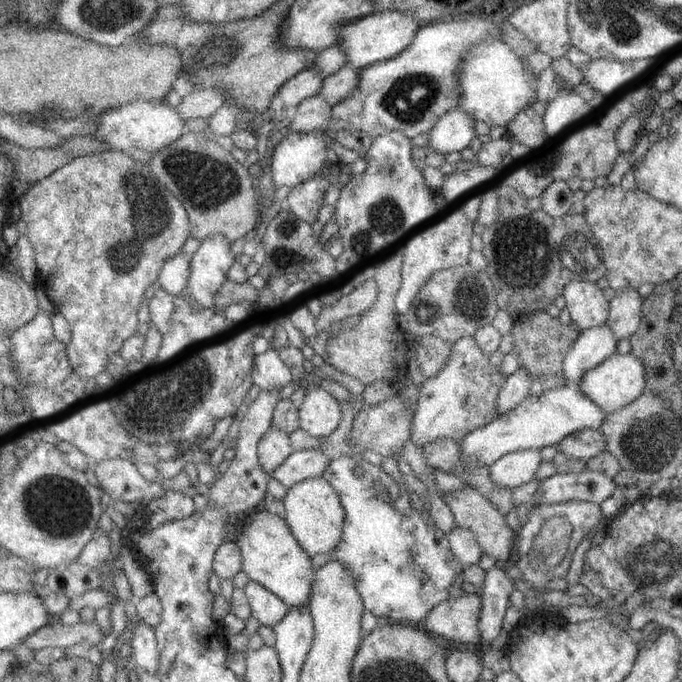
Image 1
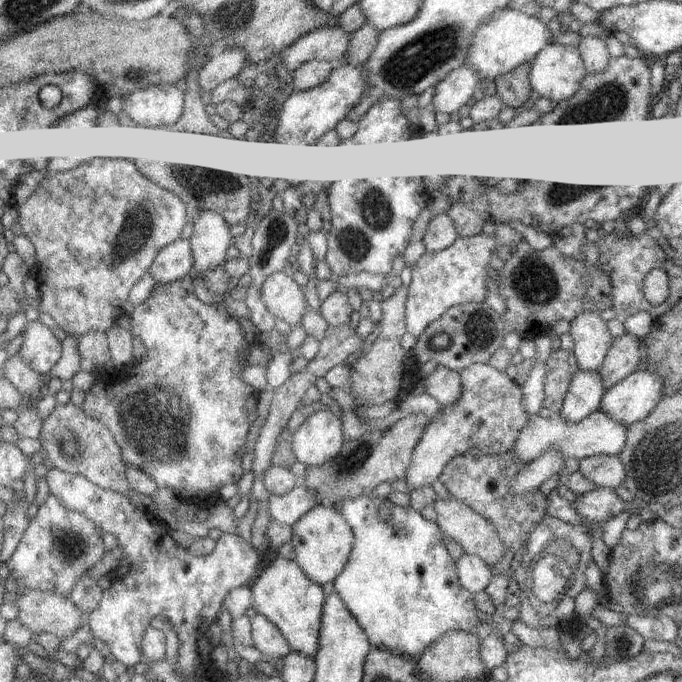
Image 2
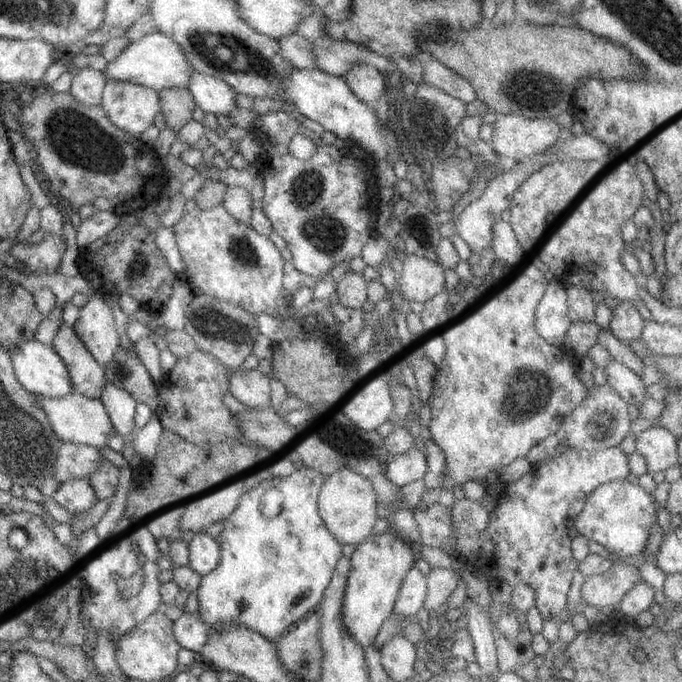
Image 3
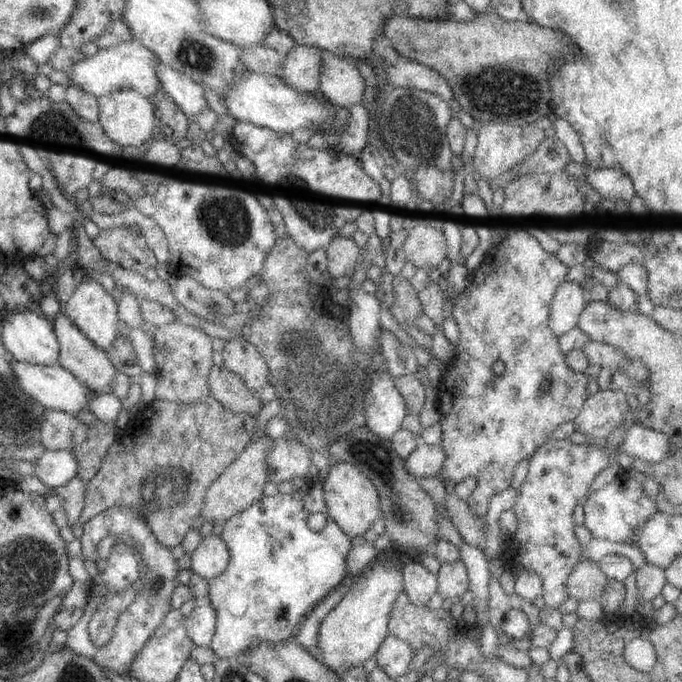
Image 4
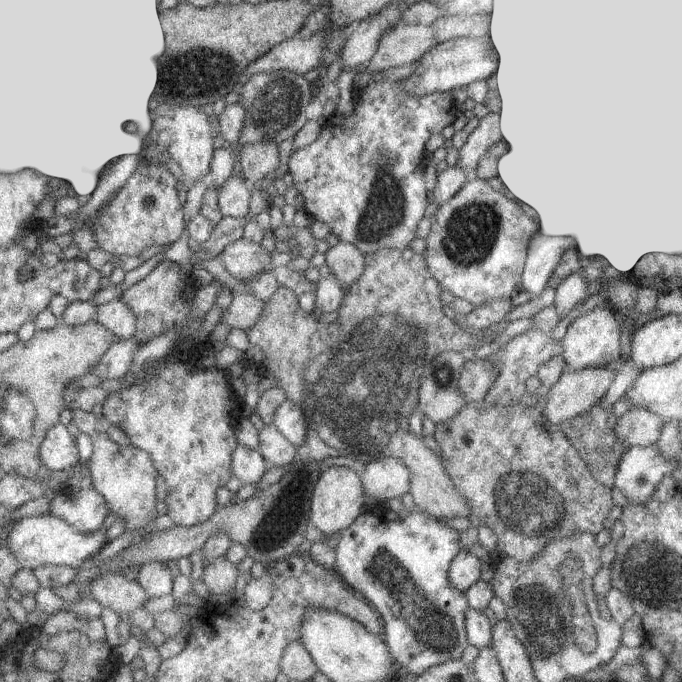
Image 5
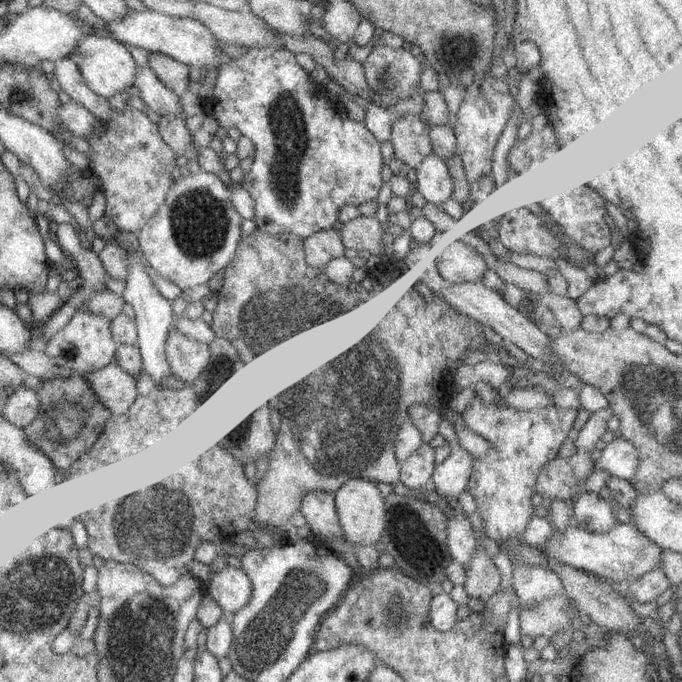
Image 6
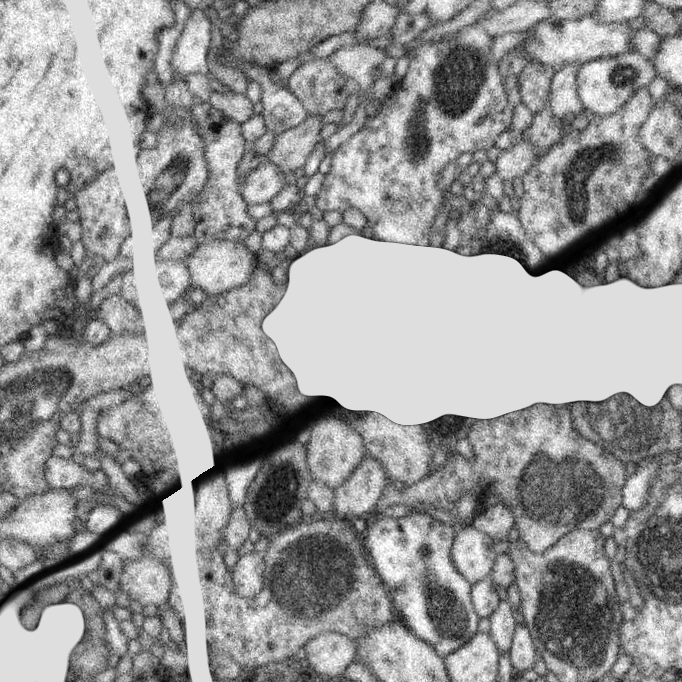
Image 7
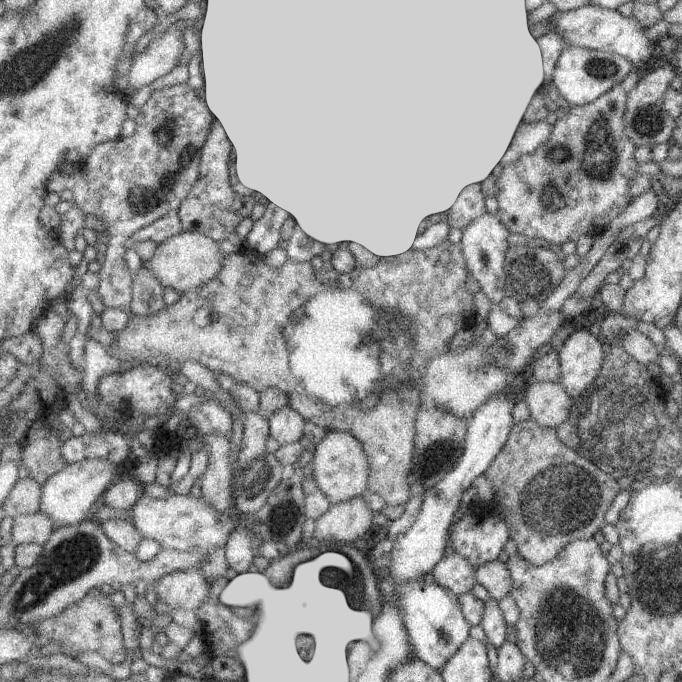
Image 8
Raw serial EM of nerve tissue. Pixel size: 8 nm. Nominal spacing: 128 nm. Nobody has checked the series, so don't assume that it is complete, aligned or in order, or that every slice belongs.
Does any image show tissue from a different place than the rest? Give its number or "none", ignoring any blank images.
none

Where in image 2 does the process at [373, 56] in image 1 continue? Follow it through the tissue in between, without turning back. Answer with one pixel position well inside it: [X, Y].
[398, 2]

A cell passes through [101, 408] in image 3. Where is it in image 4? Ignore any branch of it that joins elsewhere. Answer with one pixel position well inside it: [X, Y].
[51, 387]

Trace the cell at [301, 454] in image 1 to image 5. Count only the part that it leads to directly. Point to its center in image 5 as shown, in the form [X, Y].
[248, 465]

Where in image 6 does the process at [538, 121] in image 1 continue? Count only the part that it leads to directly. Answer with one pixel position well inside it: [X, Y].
[174, 75]

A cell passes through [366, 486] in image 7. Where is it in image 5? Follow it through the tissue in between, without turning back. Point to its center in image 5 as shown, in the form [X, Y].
[388, 479]

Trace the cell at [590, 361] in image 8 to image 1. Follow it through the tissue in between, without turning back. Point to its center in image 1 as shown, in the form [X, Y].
[587, 306]

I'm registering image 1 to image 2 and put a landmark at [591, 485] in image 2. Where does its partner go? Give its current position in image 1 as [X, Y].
[586, 460]

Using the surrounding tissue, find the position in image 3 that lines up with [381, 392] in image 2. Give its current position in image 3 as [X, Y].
[311, 391]

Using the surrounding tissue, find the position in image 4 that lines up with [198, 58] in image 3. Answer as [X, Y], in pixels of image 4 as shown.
[191, 74]

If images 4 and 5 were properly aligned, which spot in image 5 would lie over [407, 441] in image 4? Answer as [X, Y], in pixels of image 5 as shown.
[275, 452]

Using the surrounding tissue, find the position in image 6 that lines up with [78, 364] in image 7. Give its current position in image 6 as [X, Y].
[600, 354]

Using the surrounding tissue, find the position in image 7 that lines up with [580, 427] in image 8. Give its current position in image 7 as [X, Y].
[589, 409]

